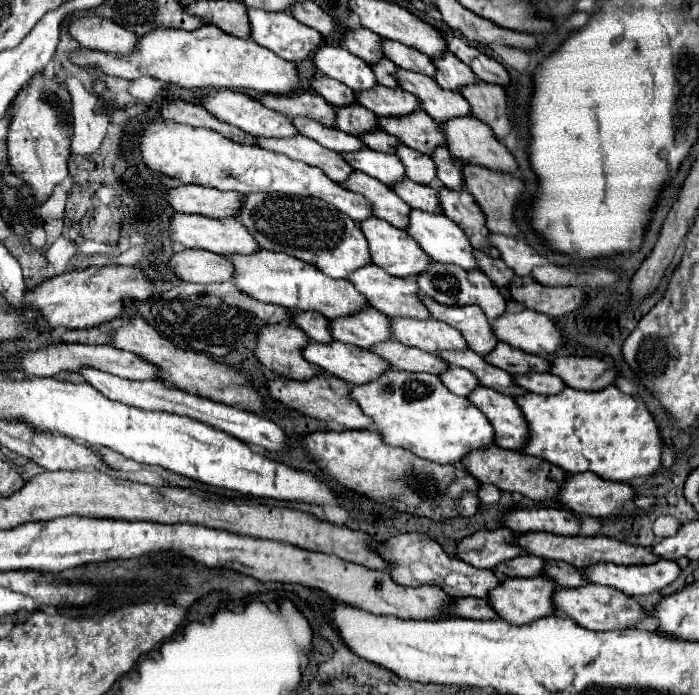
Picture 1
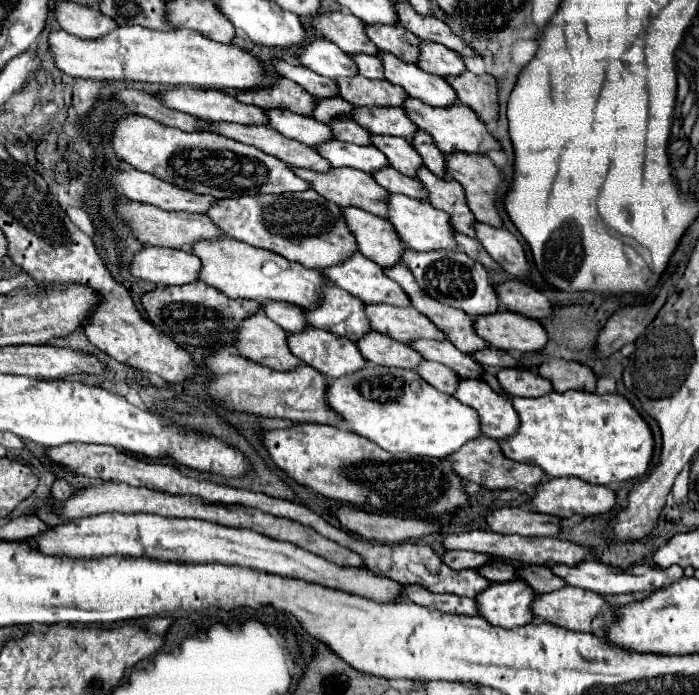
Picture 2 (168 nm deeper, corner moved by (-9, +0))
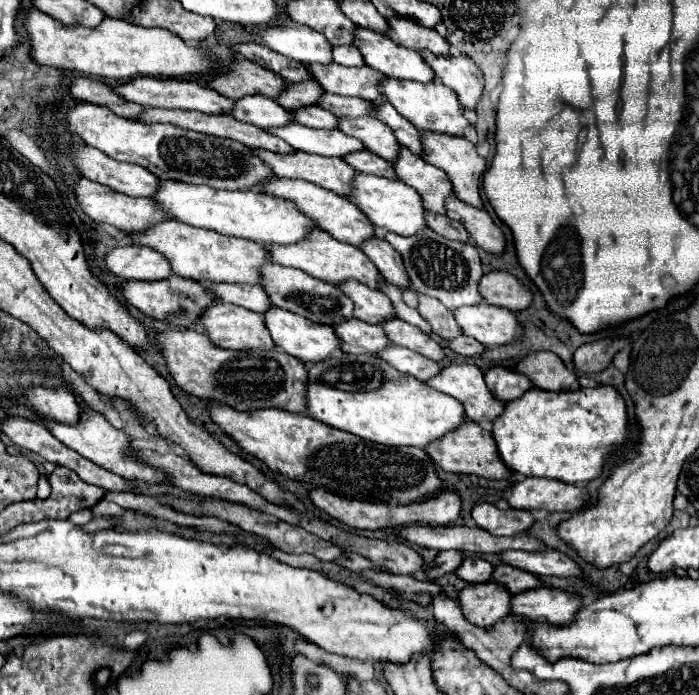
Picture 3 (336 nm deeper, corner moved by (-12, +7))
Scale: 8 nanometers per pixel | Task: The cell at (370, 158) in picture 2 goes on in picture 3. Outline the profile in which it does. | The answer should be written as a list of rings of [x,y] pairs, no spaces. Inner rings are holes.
[[[292,123],[284,127],[270,127],[266,131],[286,141],[294,149],[322,155],[322,157],[344,157],[352,151],[364,149],[360,141],[352,141],[352,137],[344,137],[344,133],[336,129],[312,129],[312,127]]]

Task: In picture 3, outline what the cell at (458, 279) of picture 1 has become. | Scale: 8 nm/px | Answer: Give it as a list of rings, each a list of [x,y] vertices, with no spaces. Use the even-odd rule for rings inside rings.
[[[422,229],[412,237],[386,233],[386,241],[400,253],[410,279],[410,287],[416,293],[434,297],[448,309],[456,309],[462,305],[476,305],[482,301],[476,289],[476,281],[480,281],[482,275],[482,263],[474,245],[444,239],[436,235],[432,229]]]

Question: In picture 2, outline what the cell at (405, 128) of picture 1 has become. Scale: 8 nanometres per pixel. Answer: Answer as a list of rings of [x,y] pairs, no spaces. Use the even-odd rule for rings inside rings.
[[[355,108],[353,120],[357,120],[363,128],[371,128],[373,134],[401,136],[409,142],[419,132],[417,124],[403,108]]]

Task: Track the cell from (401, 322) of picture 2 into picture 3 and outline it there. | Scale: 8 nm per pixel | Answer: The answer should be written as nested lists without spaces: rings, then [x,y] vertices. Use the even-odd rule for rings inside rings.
[[[354,279],[338,283],[338,289],[352,299],[356,319],[380,325],[388,317],[394,317],[394,307],[390,299],[378,289],[370,289],[368,285],[362,285]]]

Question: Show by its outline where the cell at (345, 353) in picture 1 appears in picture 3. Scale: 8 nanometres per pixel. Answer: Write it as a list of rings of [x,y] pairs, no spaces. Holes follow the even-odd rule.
[[[270,307],[264,313],[264,325],[272,337],[272,341],[276,343],[276,347],[284,349],[288,355],[300,359],[300,361],[322,361],[324,357],[330,357],[334,351],[340,349],[340,341],[334,333],[334,329],[330,325],[320,325],[320,323],[312,323],[296,313],[288,313],[286,309],[280,307]]]

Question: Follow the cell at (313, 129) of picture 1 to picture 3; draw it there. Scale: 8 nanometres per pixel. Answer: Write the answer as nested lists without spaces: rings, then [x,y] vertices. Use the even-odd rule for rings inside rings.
[[[242,97],[232,105],[228,115],[244,123],[258,125],[262,129],[292,123],[292,117],[288,117],[288,109],[276,105],[276,101],[268,97]]]

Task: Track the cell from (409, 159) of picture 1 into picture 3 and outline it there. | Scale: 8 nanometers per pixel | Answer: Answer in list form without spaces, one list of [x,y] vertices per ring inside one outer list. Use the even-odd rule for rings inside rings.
[[[340,117],[338,131],[362,141],[368,151],[384,157],[386,161],[394,161],[400,149],[392,129],[382,121],[376,121],[376,117]]]

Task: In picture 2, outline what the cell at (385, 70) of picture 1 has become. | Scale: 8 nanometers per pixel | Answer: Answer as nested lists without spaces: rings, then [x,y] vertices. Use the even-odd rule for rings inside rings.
[[[359,54],[359,56],[353,56],[353,60],[357,62],[361,76],[371,78],[371,80],[383,80],[383,78],[385,78],[385,72],[383,72],[383,62],[381,62],[381,58],[379,58],[379,56]]]

